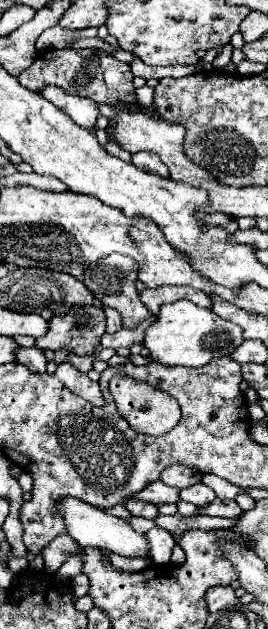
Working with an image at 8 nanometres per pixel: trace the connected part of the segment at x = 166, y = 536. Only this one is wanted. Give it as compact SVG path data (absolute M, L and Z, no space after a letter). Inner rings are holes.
M154 526L152 530L146 532L146 538L150 542L150 558L152 558L152 562L154 564L168 564L172 548L176 544L172 534L168 530L162 530L162 528Z

